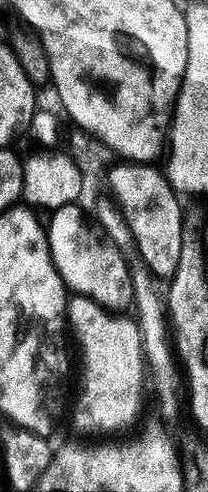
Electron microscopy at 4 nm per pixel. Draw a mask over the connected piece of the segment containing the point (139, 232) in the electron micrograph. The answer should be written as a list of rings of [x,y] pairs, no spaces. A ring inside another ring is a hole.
[[[118,163],[109,170],[109,196],[122,213],[139,245],[140,255],[158,279],[169,279],[180,263],[184,212],[179,194],[168,183],[161,168],[150,163]]]

